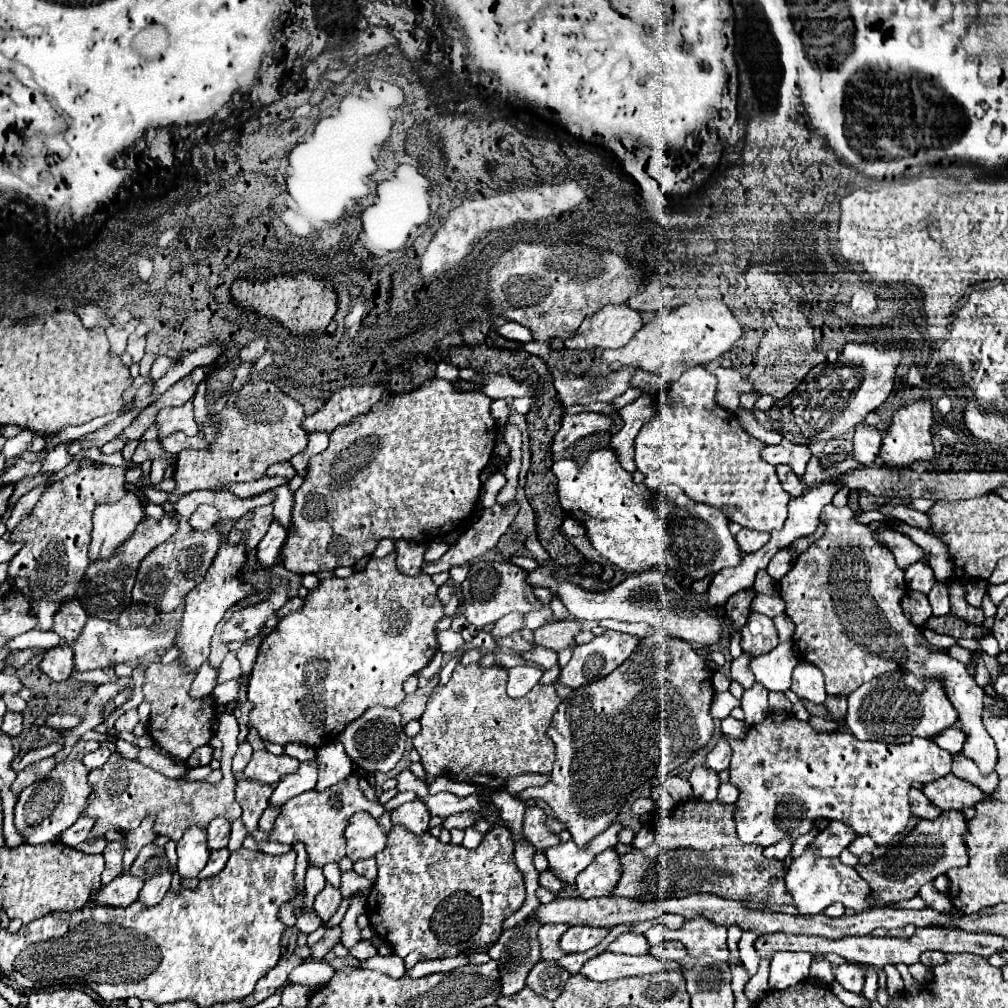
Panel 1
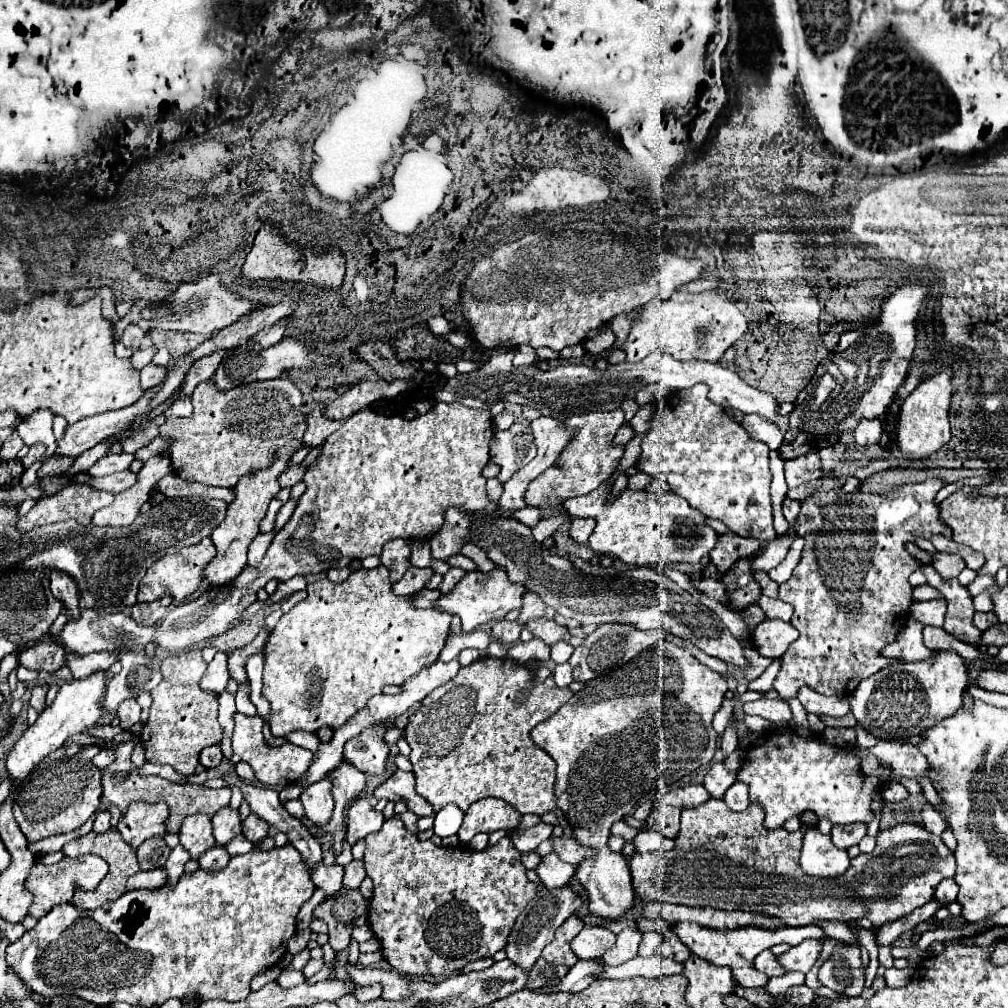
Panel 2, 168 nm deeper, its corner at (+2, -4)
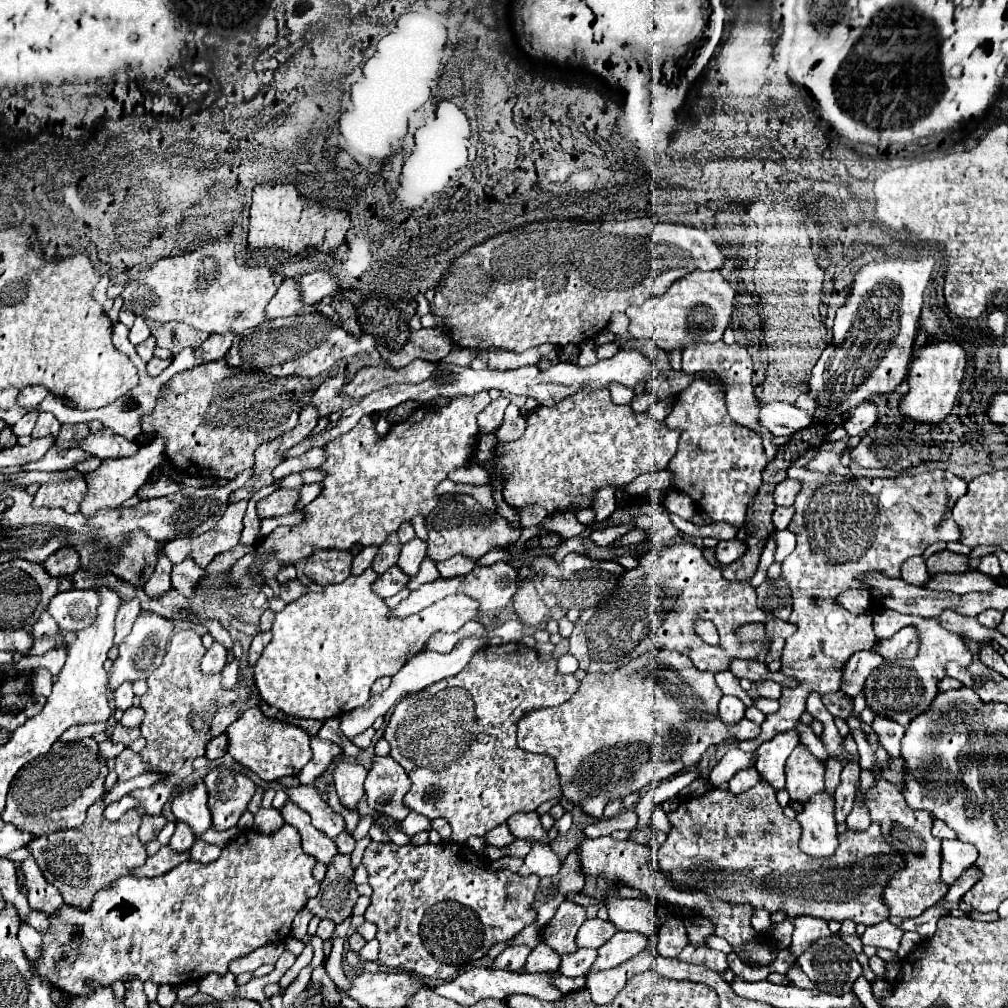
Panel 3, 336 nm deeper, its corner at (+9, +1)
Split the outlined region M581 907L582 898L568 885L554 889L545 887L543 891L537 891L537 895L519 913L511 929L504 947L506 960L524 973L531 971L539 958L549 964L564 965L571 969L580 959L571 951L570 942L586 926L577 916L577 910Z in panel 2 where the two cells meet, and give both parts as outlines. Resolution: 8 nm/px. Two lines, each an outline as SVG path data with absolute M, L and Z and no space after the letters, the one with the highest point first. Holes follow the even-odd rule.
M563 886L563 888L548 889L537 891L537 895L531 899L527 907L519 913L516 922L511 929L508 936L507 943L505 943L504 952L506 953L506 960L517 966L524 973L531 971L531 967L537 962L543 953L544 948L552 942L554 934L570 916L577 915L577 910L582 907L582 898L570 888L570 886Z
M577 915L570 916L557 928L554 939L544 948L540 958L549 964L564 965L571 969L580 959L571 951L570 942L584 926L586 924Z

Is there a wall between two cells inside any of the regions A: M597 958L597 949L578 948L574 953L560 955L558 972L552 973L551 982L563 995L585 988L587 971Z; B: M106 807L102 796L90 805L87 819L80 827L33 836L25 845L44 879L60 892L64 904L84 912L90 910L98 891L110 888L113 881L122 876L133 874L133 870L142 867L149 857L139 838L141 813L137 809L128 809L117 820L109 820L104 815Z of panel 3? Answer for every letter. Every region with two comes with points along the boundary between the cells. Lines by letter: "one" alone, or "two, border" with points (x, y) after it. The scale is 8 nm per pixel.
A: two, border (558, 972), (571, 977), (585, 976)
B: one

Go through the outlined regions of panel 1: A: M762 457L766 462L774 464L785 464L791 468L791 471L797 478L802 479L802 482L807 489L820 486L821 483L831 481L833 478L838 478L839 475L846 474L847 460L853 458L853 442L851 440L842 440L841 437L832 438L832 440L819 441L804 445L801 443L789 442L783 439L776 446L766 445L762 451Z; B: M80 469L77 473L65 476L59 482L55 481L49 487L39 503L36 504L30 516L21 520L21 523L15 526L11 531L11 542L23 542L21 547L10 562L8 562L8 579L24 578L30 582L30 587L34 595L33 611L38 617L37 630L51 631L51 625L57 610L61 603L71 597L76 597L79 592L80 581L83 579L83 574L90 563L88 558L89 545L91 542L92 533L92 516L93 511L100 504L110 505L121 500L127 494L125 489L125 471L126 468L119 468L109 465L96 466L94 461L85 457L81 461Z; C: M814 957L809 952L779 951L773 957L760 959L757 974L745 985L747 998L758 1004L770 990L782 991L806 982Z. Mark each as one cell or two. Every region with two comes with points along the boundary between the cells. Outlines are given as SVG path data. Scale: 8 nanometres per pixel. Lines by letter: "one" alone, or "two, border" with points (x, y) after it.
A: two, border (808, 445), (811, 450), (811, 456), (806, 463), (802, 478)
B: one
C: two, border (772, 957), (767, 978), (771, 989)

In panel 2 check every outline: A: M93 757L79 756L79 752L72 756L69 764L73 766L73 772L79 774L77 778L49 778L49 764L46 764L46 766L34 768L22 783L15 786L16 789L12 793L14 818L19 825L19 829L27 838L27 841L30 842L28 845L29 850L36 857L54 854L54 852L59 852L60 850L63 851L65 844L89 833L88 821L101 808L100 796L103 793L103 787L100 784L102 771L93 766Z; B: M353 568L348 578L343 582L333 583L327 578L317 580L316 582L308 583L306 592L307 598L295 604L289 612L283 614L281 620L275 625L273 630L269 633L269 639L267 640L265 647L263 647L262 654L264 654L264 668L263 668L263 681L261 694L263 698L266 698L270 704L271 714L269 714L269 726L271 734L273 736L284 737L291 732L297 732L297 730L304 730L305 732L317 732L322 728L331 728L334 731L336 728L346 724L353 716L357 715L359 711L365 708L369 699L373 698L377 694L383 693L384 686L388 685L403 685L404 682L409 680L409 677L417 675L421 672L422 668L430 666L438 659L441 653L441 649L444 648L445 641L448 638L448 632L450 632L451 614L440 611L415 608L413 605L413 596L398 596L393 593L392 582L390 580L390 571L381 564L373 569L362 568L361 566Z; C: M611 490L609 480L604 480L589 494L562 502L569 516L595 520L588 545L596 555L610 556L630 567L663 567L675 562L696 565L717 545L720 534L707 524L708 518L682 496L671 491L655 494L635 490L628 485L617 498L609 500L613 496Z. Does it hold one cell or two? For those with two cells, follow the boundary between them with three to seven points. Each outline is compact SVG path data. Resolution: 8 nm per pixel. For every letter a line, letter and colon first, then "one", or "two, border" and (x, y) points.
A: two, border (86, 825), (80, 825), (68, 832), (42, 837), (30, 843)
B: one
C: one

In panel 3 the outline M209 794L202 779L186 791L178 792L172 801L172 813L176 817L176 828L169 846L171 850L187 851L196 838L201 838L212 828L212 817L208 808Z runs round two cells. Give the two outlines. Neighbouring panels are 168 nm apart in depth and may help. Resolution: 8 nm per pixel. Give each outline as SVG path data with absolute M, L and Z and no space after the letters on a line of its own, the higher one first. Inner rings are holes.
M200 779L186 791L178 792L172 801L171 809L175 819L190 826L191 834L194 834L195 838L201 838L201 835L212 828L208 799L206 785Z
M176 821L176 831L174 831L169 846L171 850L187 851L192 848L196 838L194 834L191 834L190 826L186 823Z

